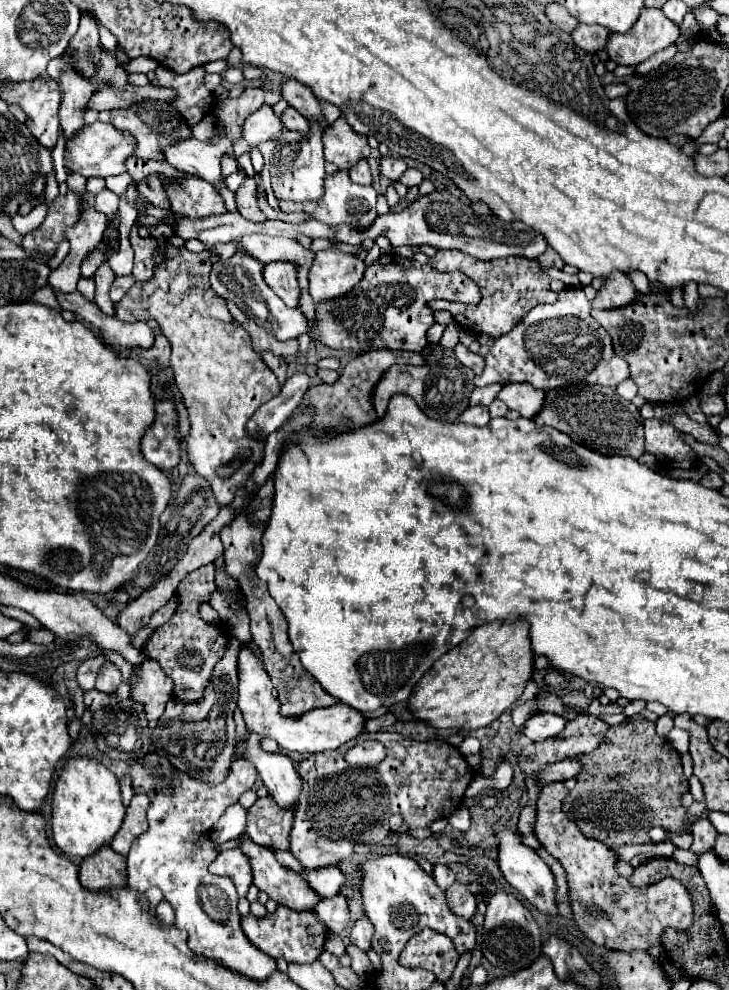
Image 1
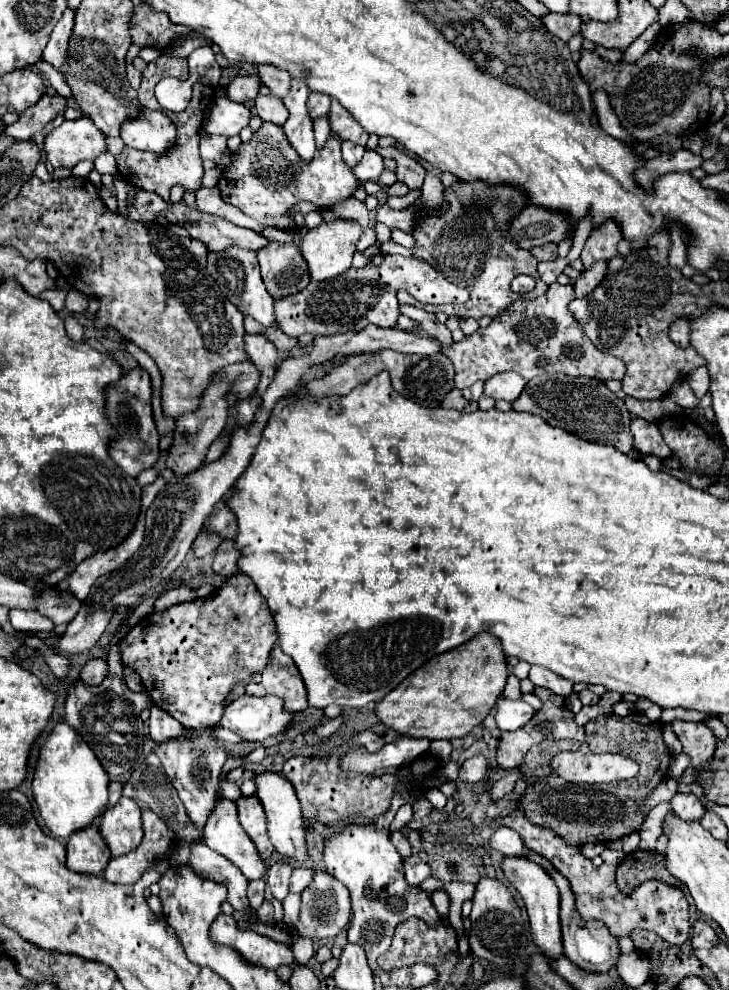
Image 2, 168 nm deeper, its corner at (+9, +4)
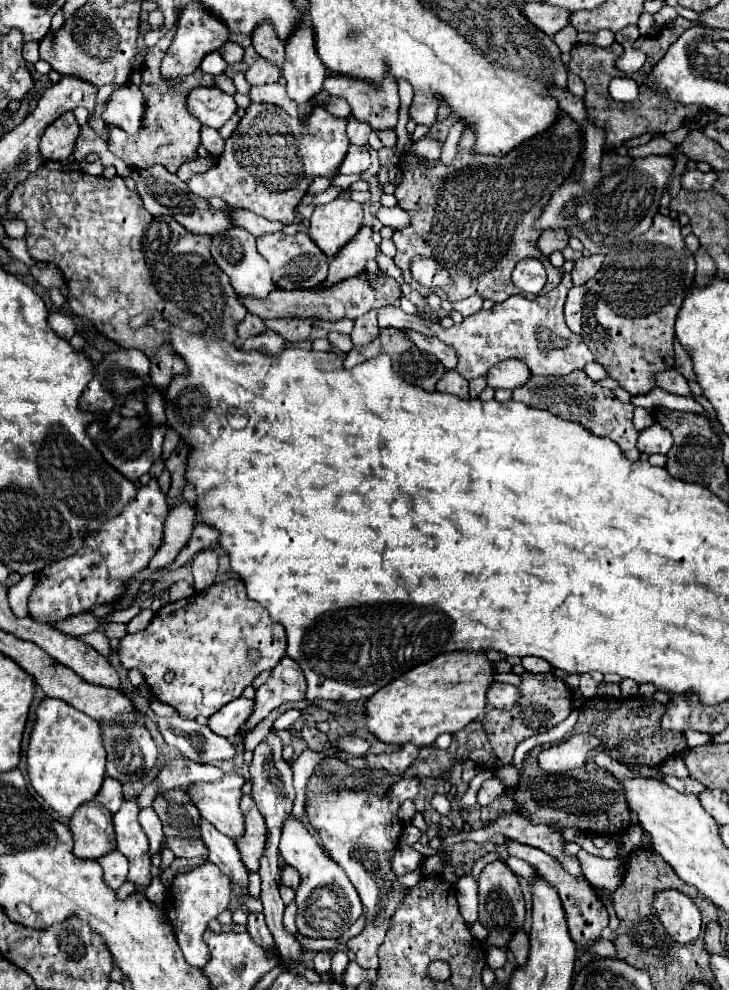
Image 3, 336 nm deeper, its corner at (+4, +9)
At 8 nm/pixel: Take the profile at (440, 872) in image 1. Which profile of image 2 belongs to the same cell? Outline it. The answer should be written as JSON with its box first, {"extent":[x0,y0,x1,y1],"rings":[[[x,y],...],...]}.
{"extent":[404,855,432,885],"rings":[[[412,855],[410,859],[404,859],[404,875],[410,885],[420,885],[426,877],[430,877],[430,873],[432,873],[430,865],[420,861],[416,855]]]}

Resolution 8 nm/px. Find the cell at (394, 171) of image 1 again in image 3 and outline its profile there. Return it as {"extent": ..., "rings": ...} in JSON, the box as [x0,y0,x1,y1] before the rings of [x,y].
{"extent":[339,146,369,174],"rings":[[[349,146],[347,158],[343,158],[343,166],[339,166],[339,174],[361,174],[369,168],[369,152],[367,148]]]}

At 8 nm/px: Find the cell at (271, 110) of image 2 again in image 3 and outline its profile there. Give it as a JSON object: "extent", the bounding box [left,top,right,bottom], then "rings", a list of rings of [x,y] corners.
{"extent":[249,82,299,116],"rings":[[[275,82],[275,84],[263,84],[263,86],[253,86],[249,90],[249,98],[251,102],[269,102],[269,104],[277,104],[281,106],[289,116],[299,116],[299,106],[295,106],[295,102],[291,102],[291,98],[287,98],[285,86]]]}

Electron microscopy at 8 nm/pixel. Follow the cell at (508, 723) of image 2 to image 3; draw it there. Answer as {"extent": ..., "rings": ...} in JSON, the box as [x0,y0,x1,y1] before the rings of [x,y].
{"extent":[487,682,519,708],"rings":[[[493,682],[487,690],[487,702],[495,708],[511,708],[515,702],[519,700],[519,692],[515,686],[511,684],[503,684],[503,682]]]}

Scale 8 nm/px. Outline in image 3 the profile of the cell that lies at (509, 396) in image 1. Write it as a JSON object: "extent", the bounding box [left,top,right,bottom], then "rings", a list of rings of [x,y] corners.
{"extent":[487,360,531,388],"rings":[[[503,360],[499,364],[495,364],[489,372],[487,372],[487,386],[491,388],[517,388],[523,386],[529,380],[531,372],[527,370],[527,366],[519,360]]]}

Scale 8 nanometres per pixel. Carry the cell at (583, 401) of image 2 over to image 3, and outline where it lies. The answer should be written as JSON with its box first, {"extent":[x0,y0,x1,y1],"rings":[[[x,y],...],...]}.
{"extent":[513,370,637,450],"rings":[[[575,370],[563,378],[555,376],[531,376],[523,386],[513,390],[513,400],[523,402],[533,408],[545,408],[565,420],[579,422],[585,430],[595,436],[611,438],[619,448],[631,450],[637,444],[637,432],[633,428],[633,406],[627,402],[619,402],[611,390],[597,386],[591,378],[585,376],[583,370]]]}

